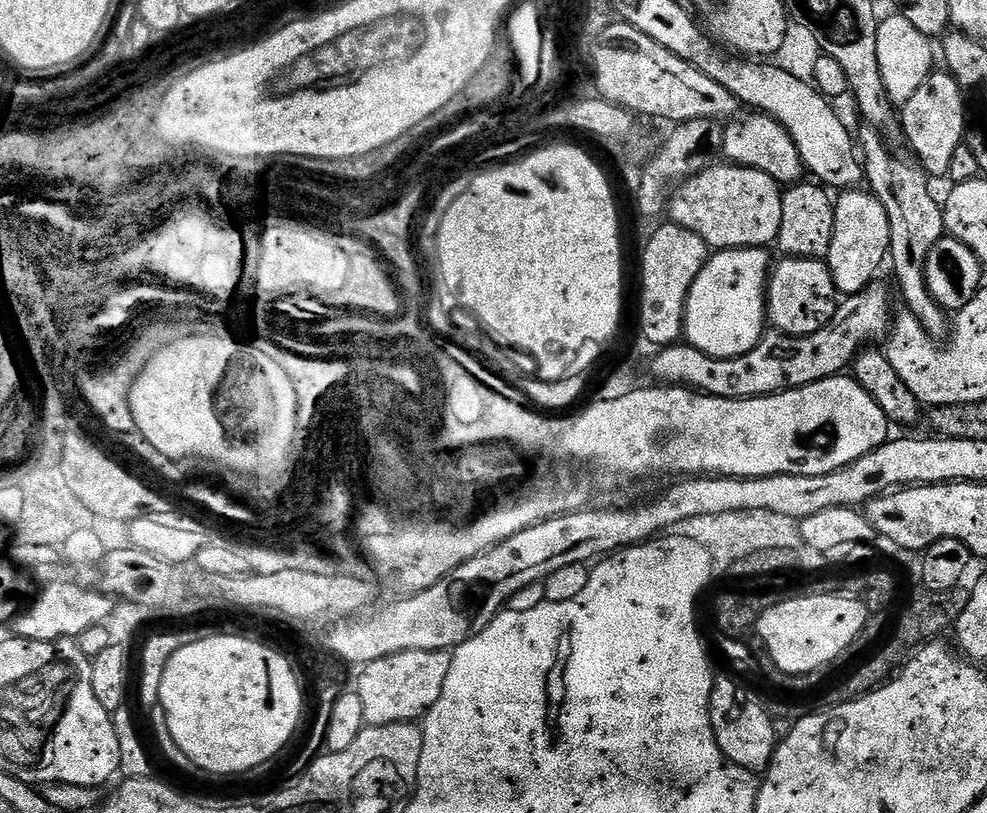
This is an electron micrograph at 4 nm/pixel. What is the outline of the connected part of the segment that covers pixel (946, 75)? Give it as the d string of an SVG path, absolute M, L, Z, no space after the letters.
M936 70L926 78L904 107L899 109L903 139L908 139L913 152L911 155L929 177L947 177L954 150L958 150L958 146L965 143L969 128L964 96L965 89L961 88L959 82L947 70Z

